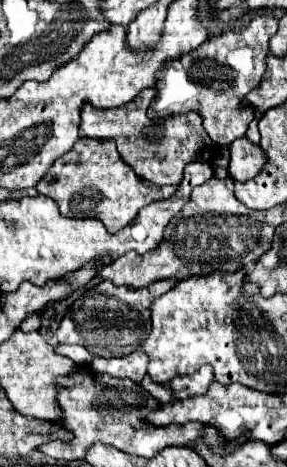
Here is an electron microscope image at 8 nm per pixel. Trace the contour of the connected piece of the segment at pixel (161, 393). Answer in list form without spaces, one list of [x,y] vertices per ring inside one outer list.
[[[143,377],[139,385],[141,385],[141,387],[143,387],[151,397],[155,397],[155,399],[157,399],[157,401],[161,401],[161,403],[175,401],[175,399],[173,399],[173,395],[169,395],[169,391],[165,391],[165,387],[161,387],[161,385],[153,383],[149,377]]]

